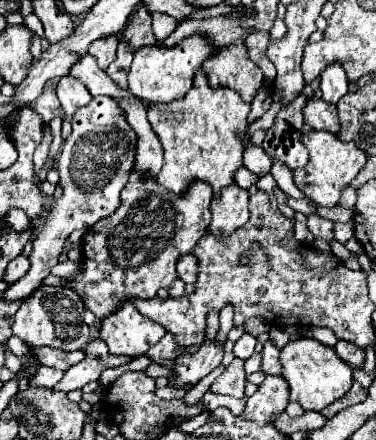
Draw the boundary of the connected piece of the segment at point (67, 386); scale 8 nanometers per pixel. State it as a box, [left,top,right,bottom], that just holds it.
[53,339,131,391]

